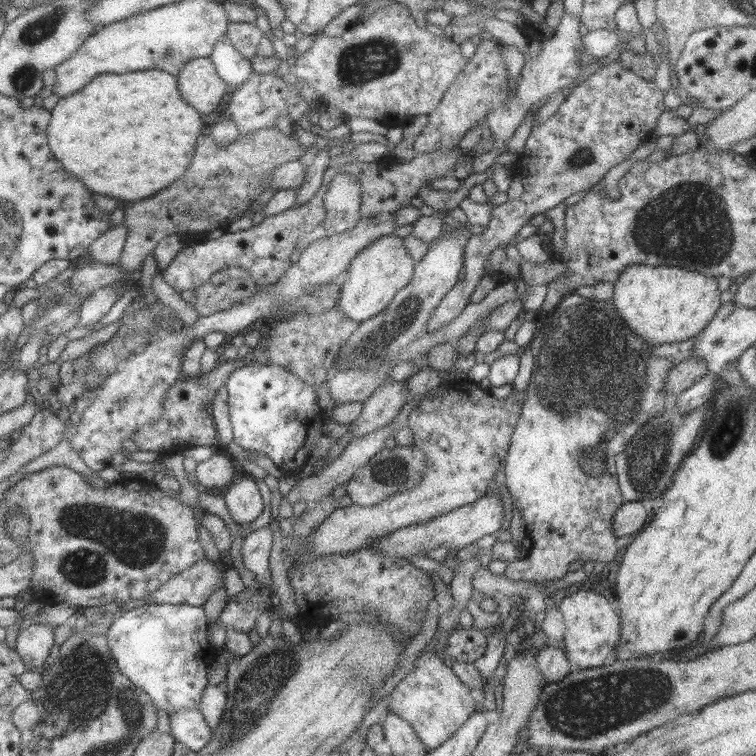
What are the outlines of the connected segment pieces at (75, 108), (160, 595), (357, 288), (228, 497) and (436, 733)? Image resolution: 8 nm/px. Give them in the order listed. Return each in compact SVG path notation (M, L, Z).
M210 57L193 58L181 68L178 76L158 69L95 76L86 88L60 98L51 110L47 128L49 147L63 167L96 194L124 201L154 196L188 170L196 150L196 140L204 126L198 112L202 116L214 114L227 92L226 87Z
M206 556L186 570L175 574L147 598L151 603L203 606L210 595L219 590L223 584L225 584L223 568Z
M387 235L365 247L354 259L340 280L338 312L358 324L383 312L398 292L410 283L415 270L415 261L406 250L403 238Z
M240 471L240 475L222 491L222 497L234 521L248 525L257 520L264 508L262 495L254 476Z
M424 652L418 656L412 671L391 692L387 708L400 719L408 721L424 747L430 751L450 739L476 712L477 700L473 693L436 652Z

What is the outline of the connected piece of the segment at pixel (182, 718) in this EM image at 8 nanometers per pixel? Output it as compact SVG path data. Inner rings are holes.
M197 708L178 709L169 714L171 736L198 753L212 740L213 730Z

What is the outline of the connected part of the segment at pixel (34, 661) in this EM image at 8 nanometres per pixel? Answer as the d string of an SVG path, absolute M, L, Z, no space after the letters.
M33 623L19 631L16 652L20 655L25 670L43 674L44 665L50 656L54 641L54 627L48 623Z

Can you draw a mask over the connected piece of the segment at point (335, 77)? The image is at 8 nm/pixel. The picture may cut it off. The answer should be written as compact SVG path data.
M393 2L378 8L368 20L351 24L342 36L317 37L312 48L298 57L292 71L300 80L299 84L314 88L322 105L339 108L348 117L390 120L392 126L398 126L398 122L410 116L429 115L468 63L469 58L462 57L460 46L420 28L404 4Z

